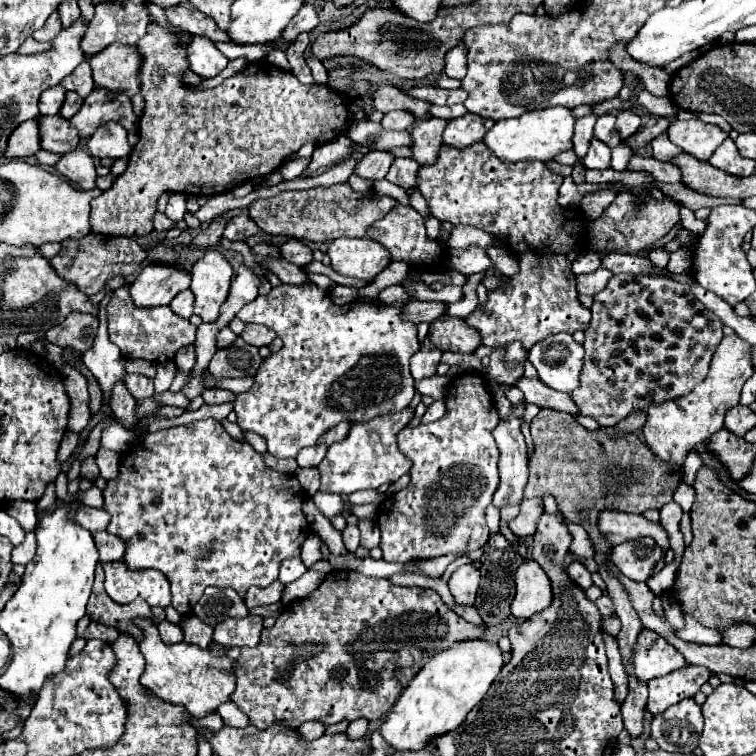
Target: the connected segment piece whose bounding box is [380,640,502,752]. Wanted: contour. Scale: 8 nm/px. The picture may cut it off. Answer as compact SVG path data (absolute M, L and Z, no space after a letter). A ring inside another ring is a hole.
M464 640L464 642L454 644L446 652L434 654L430 658L430 662L424 664L422 672L418 672L418 676L402 692L402 696L398 698L394 708L386 714L386 718L380 726L382 738L398 752L422 750L424 744L428 744L432 738L452 732L466 720L466 714L486 696L486 692L488 692L490 684L496 680L500 668L502 668L502 650L498 648L496 642L488 642L488 640Z

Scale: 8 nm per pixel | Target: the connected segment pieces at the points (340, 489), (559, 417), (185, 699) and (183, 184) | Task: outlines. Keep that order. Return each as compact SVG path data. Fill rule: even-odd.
M404 408L400 412L376 416L374 420L362 424L350 424L348 436L328 446L326 458L318 464L318 470L322 474L320 490L334 494L352 494L356 490L368 490L368 488L376 490L378 486L396 482L400 476L410 472L412 462L408 456L404 456L398 450L396 436L402 428L408 426L412 418L414 418L414 410Z
M540 410L538 416L530 422L530 432L534 440L534 454L530 460L530 480L524 488L524 498L540 498L544 494L552 494L556 498L558 510L564 514L568 522L580 524L594 546L594 560L598 562L598 572L606 582L608 596L614 600L616 616L622 622L622 630L616 636L624 668L630 676L630 648L642 630L642 622L624 590L622 582L606 568L606 562L612 554L612 544L598 530L598 516L604 510L618 512L644 512L648 508L660 510L666 502L672 500L674 490L682 482L682 466L674 462L660 460L646 442L642 442L636 434L608 434L608 430L586 430L582 428L574 416L566 412ZM612 470L618 470L624 476L624 484L616 490L608 490L608 476Z
M138 618L134 620L134 624L140 628L142 632L142 638L140 638L140 652L144 654L146 658L146 670L144 670L144 676L140 680L140 684L154 692L158 698L162 698L164 702L170 702L170 704L182 704L186 706L186 710L194 716L194 718L202 718L206 716L210 710L216 710L222 702L230 702L230 694L234 692L234 684L236 684L236 676L234 676L234 660L226 658L226 656L216 656L208 650L198 650L194 648L192 644L186 644L186 642L180 642L180 644L164 644L162 638L160 638L160 632L158 632L158 626L152 622L152 620L146 620L146 618Z
M152 26L140 40L138 48L142 50L142 96L146 100L144 112L138 120L138 144L132 148L132 154L128 156L128 168L122 176L118 176L110 190L106 190L102 196L92 200L92 214L90 224L94 232L102 234L114 234L114 236L146 236L154 230L152 226L152 214L156 210L156 202L164 192L182 192L192 196L214 196L224 194L240 186L242 182L268 176L274 170L278 170L286 156L296 152L302 144L314 142L314 144L326 144L340 136L346 130L350 108L360 106L360 100L348 100L344 94L312 84L304 86L298 82L298 78L286 70L280 70L272 64L249 63L246 68L228 80L224 80L220 86L212 90L192 92L184 86L182 74L188 70L186 64L186 48L188 48L188 36L176 36L174 32Z

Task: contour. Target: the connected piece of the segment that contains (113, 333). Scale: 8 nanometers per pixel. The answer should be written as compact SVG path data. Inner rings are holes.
M128 286L114 290L110 302L106 304L106 310L108 310L110 342L114 342L122 350L122 354L130 360L142 358L148 362L164 364L168 360L174 360L176 352L192 344L196 336L196 326L192 326L186 318L180 318L174 312L170 312L168 306L166 308L134 308L134 304L130 304Z

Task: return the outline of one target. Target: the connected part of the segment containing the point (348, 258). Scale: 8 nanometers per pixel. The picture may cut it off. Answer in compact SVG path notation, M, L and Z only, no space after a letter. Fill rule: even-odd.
M338 238L330 242L332 268L350 278L372 280L392 262L390 252L370 238Z

